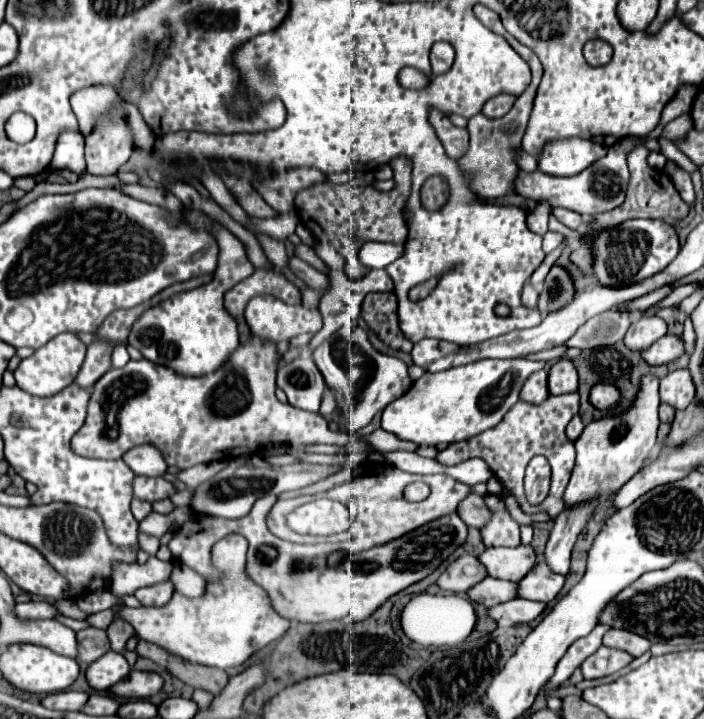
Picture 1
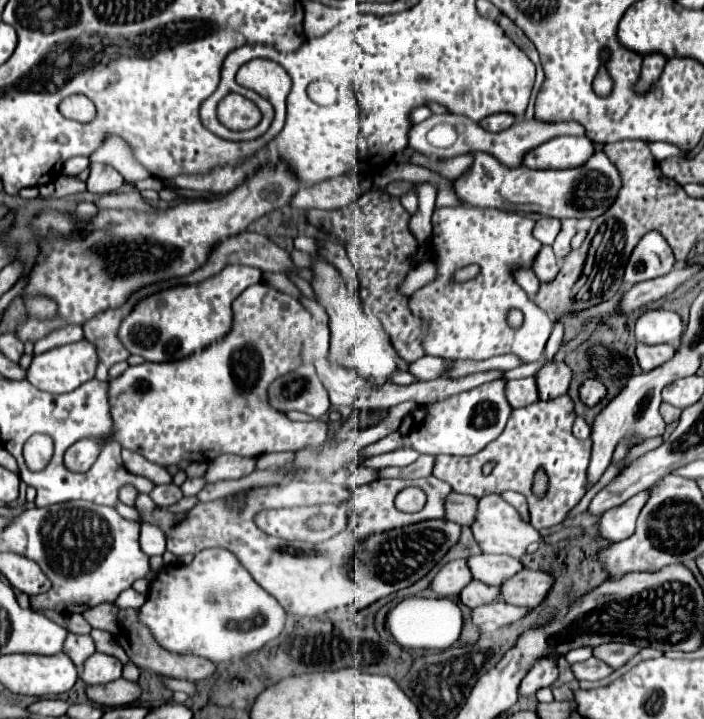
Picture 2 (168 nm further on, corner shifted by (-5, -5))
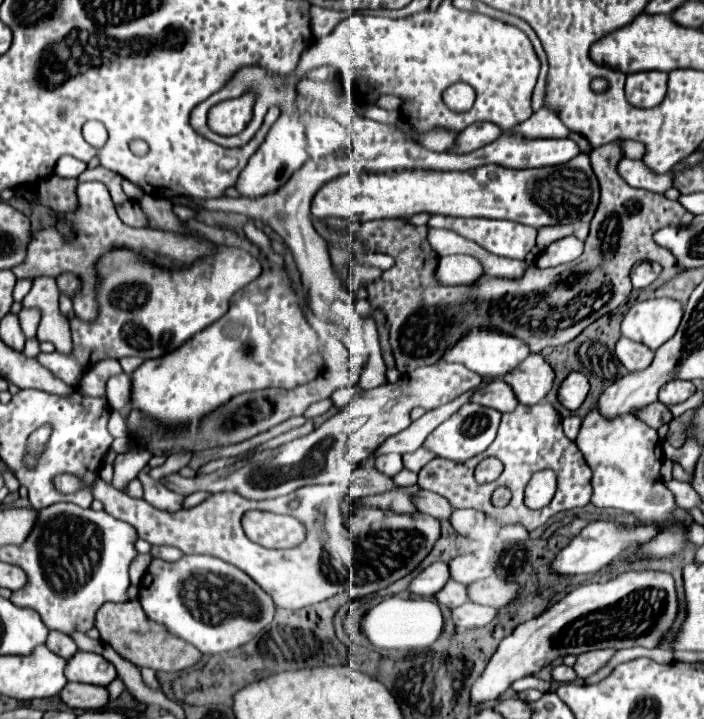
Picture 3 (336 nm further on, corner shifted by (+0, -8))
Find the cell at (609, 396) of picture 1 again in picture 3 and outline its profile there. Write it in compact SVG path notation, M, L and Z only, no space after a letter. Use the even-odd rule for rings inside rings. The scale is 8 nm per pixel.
M572 372L560 386L558 390L558 398L562 402L564 408L568 410L576 410L580 408L580 404L586 400L590 390L590 384L586 380L586 376L580 376L580 372Z

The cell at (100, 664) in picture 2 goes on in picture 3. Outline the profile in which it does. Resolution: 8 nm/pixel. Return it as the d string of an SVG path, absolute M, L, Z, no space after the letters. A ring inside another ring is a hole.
M76 652L64 670L70 682L108 686L118 674L112 662L94 652Z

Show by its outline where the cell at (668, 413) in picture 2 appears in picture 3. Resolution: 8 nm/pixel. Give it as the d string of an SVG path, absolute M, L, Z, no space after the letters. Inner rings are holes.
M654 402L652 406L648 406L648 408L640 410L640 412L636 412L636 416L638 416L640 420L644 420L646 424L650 424L652 428L660 428L660 426L664 426L664 424L670 424L672 418L674 418L672 412L668 410L668 406L660 404L660 402Z

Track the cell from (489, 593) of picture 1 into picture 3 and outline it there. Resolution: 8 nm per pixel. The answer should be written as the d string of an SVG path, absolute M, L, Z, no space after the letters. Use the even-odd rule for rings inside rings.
M450 580L450 582L442 588L442 592L436 594L436 600L438 600L440 604L448 606L448 608L458 608L458 606L462 606L464 602L468 602L468 588L466 588L464 584L460 584L460 582Z

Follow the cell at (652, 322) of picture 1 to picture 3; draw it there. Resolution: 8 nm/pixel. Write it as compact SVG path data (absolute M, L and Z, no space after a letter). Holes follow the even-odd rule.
M670 298L636 302L622 320L622 334L634 342L658 350L674 336L682 320L682 306Z

